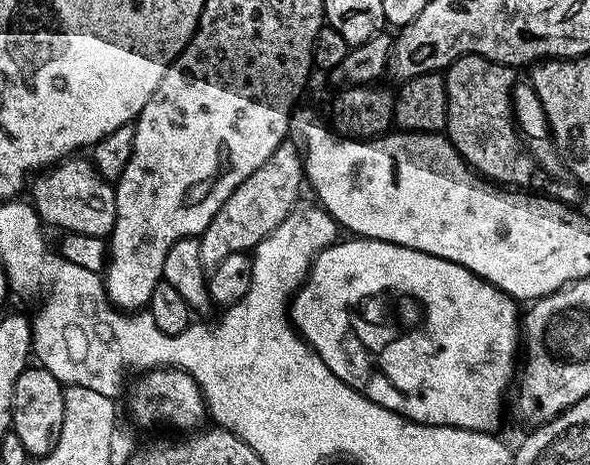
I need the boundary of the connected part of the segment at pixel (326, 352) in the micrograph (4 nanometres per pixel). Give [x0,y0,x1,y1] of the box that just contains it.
[290,236,522,431]

